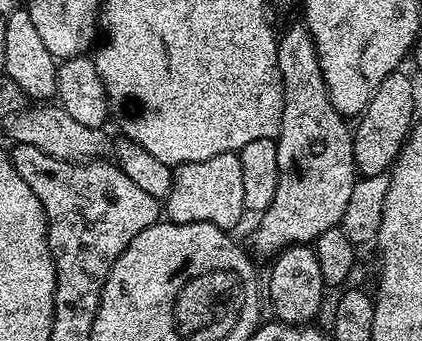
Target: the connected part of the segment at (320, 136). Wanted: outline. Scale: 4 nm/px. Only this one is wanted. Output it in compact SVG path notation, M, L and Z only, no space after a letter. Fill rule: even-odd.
M296 21L279 36L276 52L284 86L282 125L276 136L278 149L278 189L274 201L259 216L260 224L252 243L267 257L286 247L312 245L326 229L341 226L352 187L358 180L352 156L349 120L334 109L328 99L326 81L318 65L316 46L303 22Z

